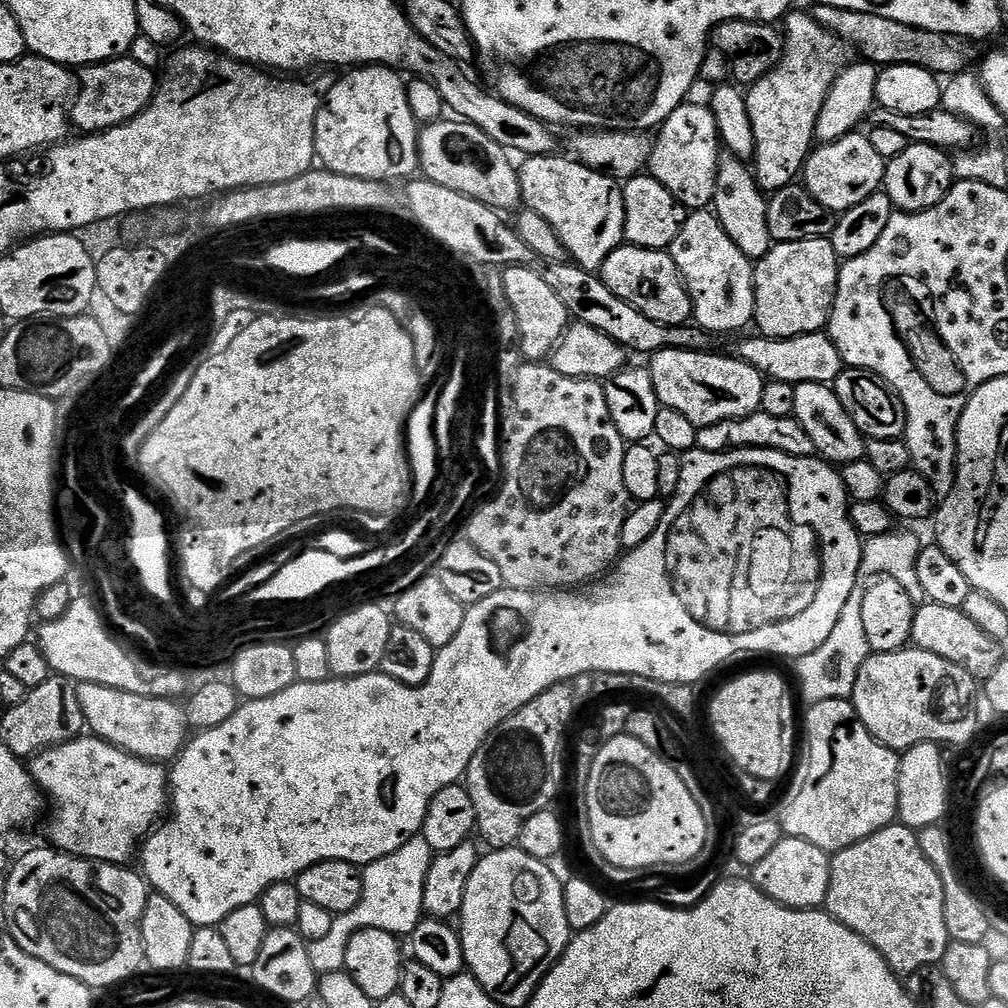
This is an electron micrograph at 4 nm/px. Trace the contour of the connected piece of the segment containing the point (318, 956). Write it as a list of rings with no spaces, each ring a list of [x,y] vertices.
[[[421,834],[410,838],[401,848],[394,850],[394,854],[386,854],[386,858],[378,858],[378,862],[363,865],[362,894],[356,905],[348,912],[339,913],[325,936],[307,941],[310,966],[314,966],[317,974],[344,971],[346,946],[350,938],[358,934],[358,930],[377,928],[397,933],[404,938],[411,937],[412,931],[420,925],[425,915],[423,887],[433,857],[430,842],[426,842]]]

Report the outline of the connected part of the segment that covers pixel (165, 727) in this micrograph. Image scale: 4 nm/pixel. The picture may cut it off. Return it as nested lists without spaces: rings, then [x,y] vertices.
[[[94,682],[77,683],[76,693],[78,694],[78,706],[82,706],[87,731],[99,740],[110,742],[134,754],[139,760],[172,762],[180,755],[190,729],[183,707],[176,700],[163,700],[142,694],[126,694],[126,690],[114,690],[110,686],[98,686]]]

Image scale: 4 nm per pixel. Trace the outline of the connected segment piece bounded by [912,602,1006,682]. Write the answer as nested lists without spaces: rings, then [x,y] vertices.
[[[927,602],[921,603],[914,614],[912,644],[930,654],[938,654],[938,658],[946,658],[946,662],[954,662],[954,666],[962,666],[962,670],[966,670],[980,682],[994,674],[994,669],[1006,658],[1005,645],[990,638],[990,634],[983,633],[979,626],[974,626],[974,622],[966,618],[963,608]]]

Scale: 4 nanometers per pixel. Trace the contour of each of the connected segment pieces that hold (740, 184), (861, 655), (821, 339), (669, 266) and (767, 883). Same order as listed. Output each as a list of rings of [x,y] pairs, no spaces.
[[[731,154],[721,155],[716,179],[716,193],[711,207],[731,242],[753,262],[759,262],[771,253],[774,241],[770,238],[770,226],[766,226],[768,202],[766,193],[756,181],[756,173],[745,161]]]
[[[849,602],[842,610],[834,630],[830,630],[830,638],[826,638],[818,650],[795,661],[800,692],[808,699],[807,703],[814,705],[827,700],[848,700],[858,678],[858,670],[862,670],[862,662],[866,662],[869,655],[866,634],[862,631],[862,606],[858,602]]]
[[[823,331],[807,332],[785,340],[777,340],[775,336],[755,335],[741,342],[738,356],[768,380],[794,385],[806,382],[831,385],[846,367],[838,346],[834,346],[834,342]]]
[[[625,243],[606,258],[598,275],[607,288],[618,294],[618,298],[630,302],[630,306],[646,314],[646,318],[654,318],[654,322],[678,328],[693,319],[691,294],[667,251],[637,248],[632,243]]]
[[[785,836],[763,862],[751,869],[750,876],[756,887],[774,902],[787,908],[816,910],[827,901],[831,869],[829,853],[805,840]]]

